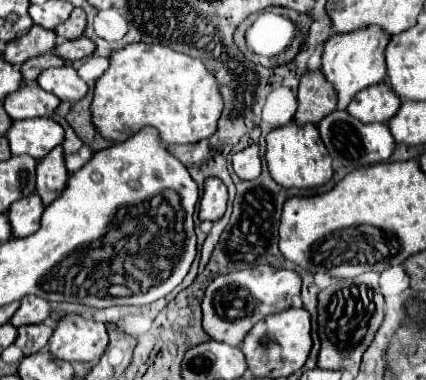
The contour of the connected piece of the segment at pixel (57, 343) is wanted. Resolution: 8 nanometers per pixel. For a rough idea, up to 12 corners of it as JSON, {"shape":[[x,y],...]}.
{"shape":[[66,314],[48,340],[54,358],[98,362],[104,322]]}

